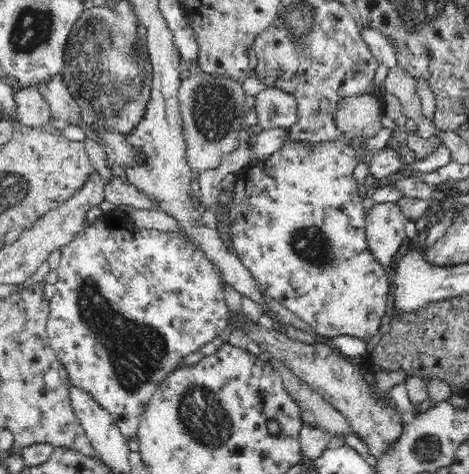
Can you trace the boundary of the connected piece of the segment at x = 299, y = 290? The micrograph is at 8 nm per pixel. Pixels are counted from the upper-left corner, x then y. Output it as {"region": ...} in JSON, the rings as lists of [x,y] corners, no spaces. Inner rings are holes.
{"region":[[[345,139],[321,142],[316,146],[285,140],[282,148],[274,154],[262,161],[253,160],[239,173],[233,174],[235,176],[233,207],[229,208],[228,216],[230,219],[229,235],[236,256],[257,280],[261,290],[278,300],[301,320],[310,324],[318,337],[323,340],[343,335],[355,336],[361,340],[370,340],[372,336],[377,334],[379,326],[381,326],[381,320],[387,314],[387,298],[389,298],[389,288],[391,288],[392,269],[379,265],[379,262],[376,262],[376,259],[368,252],[365,232],[366,215],[362,206],[363,199],[359,195],[359,183],[353,178],[353,171],[358,164],[360,162],[357,153],[355,153],[355,148],[351,147],[350,142]]]}

